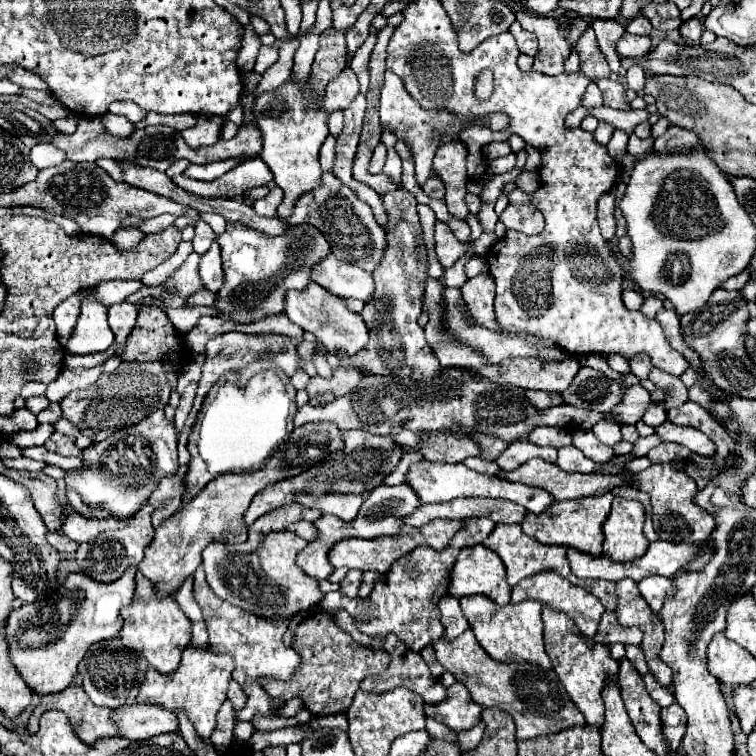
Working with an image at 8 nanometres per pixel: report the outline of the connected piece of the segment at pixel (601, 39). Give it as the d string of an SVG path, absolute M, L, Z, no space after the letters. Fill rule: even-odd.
M592 19L590 27L596 33L600 51L608 57L610 69L620 71L620 55L616 53L616 41L626 33L622 23L616 23L616 19Z

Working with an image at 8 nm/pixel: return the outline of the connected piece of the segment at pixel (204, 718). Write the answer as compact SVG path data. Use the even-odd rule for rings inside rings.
M188 643L188 647L182 653L182 661L174 673L162 675L152 667L148 669L136 701L146 703L146 699L150 699L152 705L160 705L164 709L170 709L172 713L178 711L178 707L182 707L182 711L190 715L190 721L194 723L198 735L202 735L202 739L208 739L216 727L216 713L220 705L226 701L232 669L234 669L234 659L230 655L212 653L210 645L196 647L194 643Z

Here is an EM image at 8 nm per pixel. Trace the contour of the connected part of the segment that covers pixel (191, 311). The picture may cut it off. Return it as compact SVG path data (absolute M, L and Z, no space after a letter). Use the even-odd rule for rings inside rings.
M165 305L164 308L174 327L184 334L187 334L196 325L199 318L203 316L216 317L216 309L210 306L198 306L194 308L182 306L172 309Z

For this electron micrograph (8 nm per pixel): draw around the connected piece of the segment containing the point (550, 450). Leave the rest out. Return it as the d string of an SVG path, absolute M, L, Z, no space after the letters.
M514 441L508 445L508 449L502 455L498 455L496 463L500 465L500 469L510 471L510 469L520 467L522 463L526 463L532 457L542 457L542 459L554 463L556 461L556 449L554 447L538 447L530 441Z

